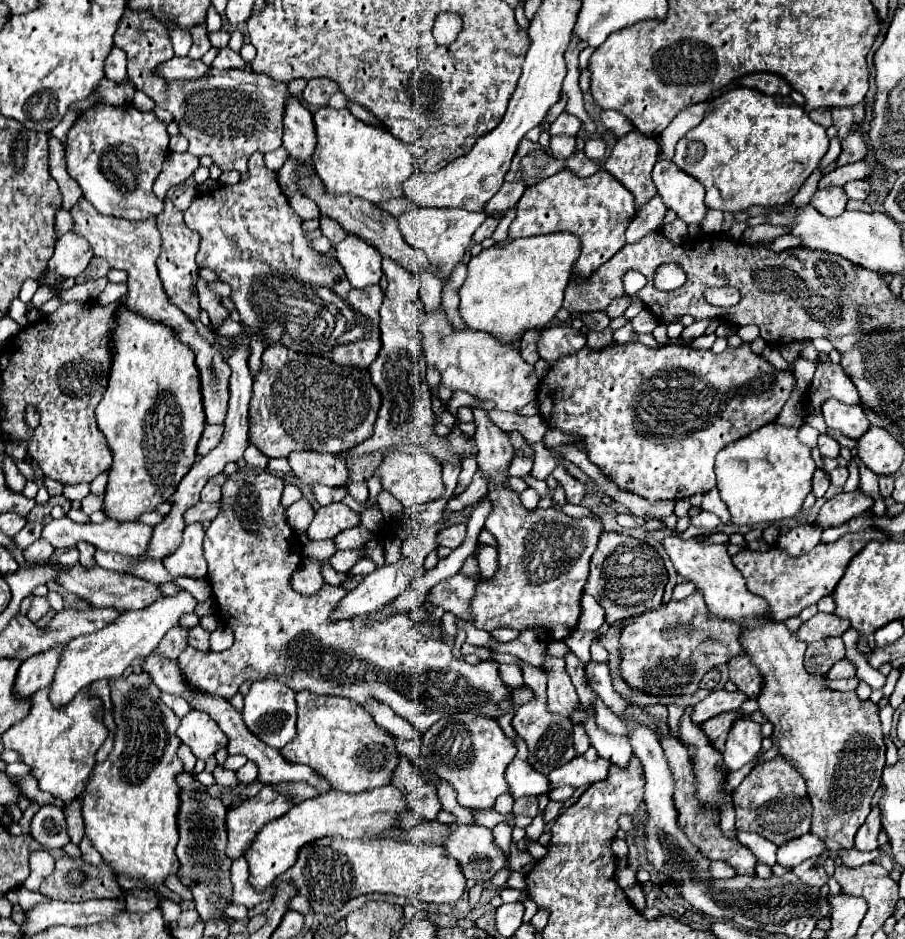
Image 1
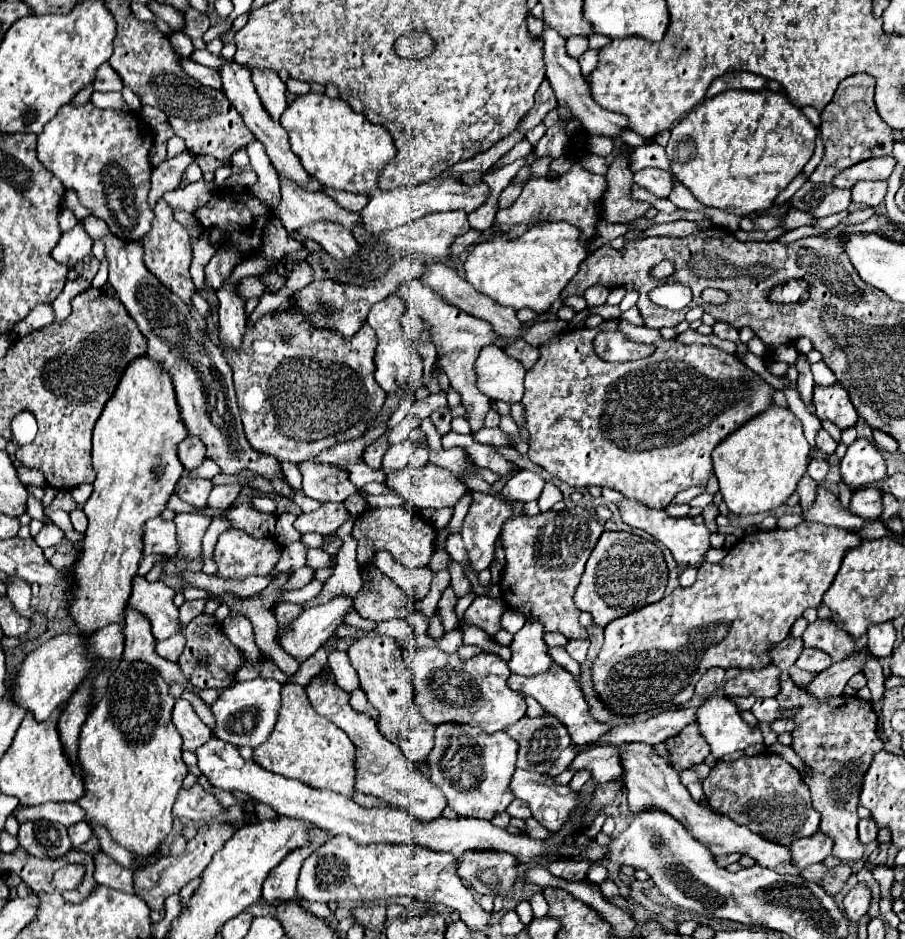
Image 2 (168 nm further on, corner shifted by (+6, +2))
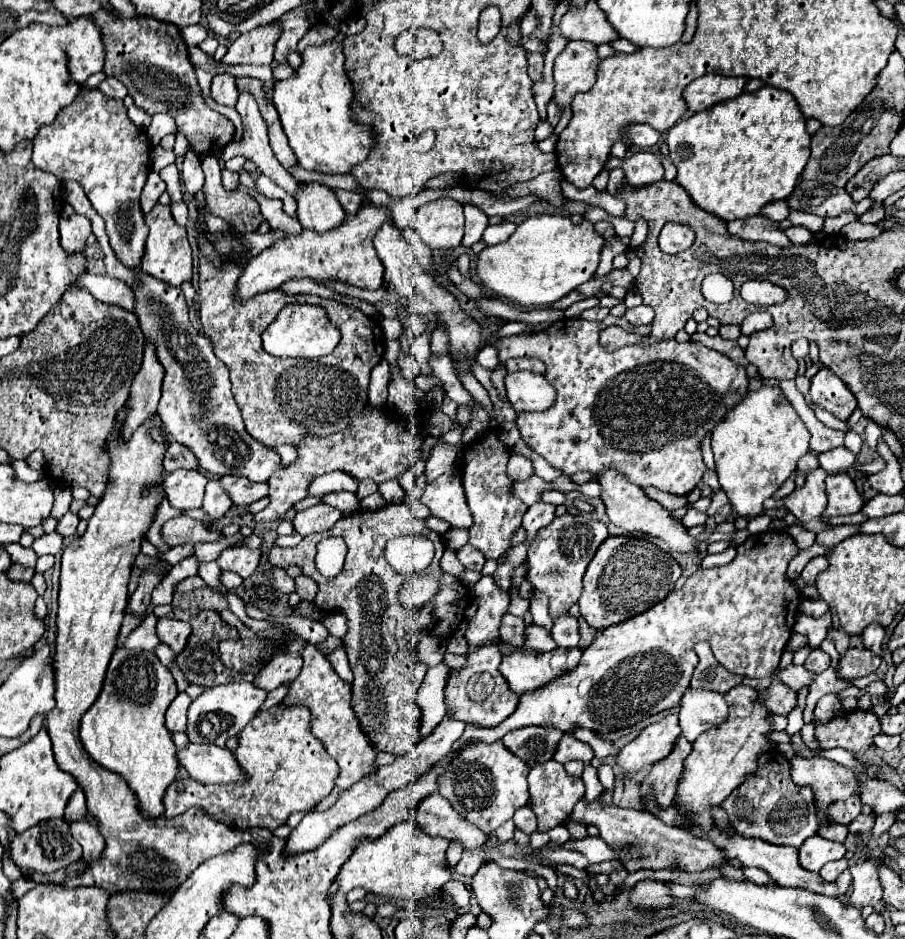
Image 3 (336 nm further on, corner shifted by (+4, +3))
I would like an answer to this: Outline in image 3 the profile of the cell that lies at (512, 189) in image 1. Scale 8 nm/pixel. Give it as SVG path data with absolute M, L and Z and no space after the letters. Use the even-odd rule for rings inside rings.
M570 41L554 61L554 101L568 107L578 91L592 89L598 63L600 59L594 43Z

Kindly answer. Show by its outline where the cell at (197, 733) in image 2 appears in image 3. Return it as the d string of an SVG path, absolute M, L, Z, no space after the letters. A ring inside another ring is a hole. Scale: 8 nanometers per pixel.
M178 693L178 697L170 703L170 707L166 709L164 721L166 727L174 733L174 731L184 731L186 729L186 709L192 703L192 699L186 693Z

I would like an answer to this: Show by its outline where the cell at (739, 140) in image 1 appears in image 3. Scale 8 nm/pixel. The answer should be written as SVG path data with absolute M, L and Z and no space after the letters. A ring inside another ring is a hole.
M764 85L756 93L742 93L734 99L716 103L704 113L682 119L668 131L666 143L670 147L670 159L678 169L678 185L686 189L700 209L722 217L724 221L758 215L764 205L788 199L810 157L810 135L806 133L806 119L802 117L798 103L790 93L770 85Z

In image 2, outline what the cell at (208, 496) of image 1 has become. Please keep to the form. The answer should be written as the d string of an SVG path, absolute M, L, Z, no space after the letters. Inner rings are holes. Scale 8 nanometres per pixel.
M182 476L182 480L176 486L176 494L192 506L204 506L212 486L214 484L210 480L188 480L186 476Z

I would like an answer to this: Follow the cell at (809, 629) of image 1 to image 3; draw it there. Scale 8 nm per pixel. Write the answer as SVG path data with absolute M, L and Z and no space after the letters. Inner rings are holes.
M848 649L846 655L840 659L840 675L844 679L866 677L874 673L880 665L880 657L870 653L870 649Z

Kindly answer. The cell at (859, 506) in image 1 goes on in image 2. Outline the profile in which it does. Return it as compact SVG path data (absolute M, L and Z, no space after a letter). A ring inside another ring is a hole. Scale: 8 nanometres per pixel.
M858 488L852 492L852 500L848 506L854 514L860 514L862 518L878 520L882 514L882 500L878 488Z

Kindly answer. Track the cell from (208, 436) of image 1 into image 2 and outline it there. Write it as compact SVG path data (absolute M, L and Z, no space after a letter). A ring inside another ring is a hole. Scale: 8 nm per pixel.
M196 436L184 438L184 440L180 442L180 446L178 446L178 458L180 458L180 462L184 464L186 470L196 468L196 466L202 462L204 456L206 456L206 446L204 446L204 442L202 442L200 438L196 438Z

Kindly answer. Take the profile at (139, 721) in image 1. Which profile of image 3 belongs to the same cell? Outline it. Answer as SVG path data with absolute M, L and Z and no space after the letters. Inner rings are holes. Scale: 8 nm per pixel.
M118 647L110 659L102 693L80 719L80 741L88 755L128 781L146 817L162 815L162 793L178 771L174 743L164 725L164 713L176 695L170 671L154 653Z

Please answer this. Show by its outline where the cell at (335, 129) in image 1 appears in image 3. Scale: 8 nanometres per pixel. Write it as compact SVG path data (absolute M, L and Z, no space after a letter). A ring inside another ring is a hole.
M326 41L318 47L306 47L302 53L302 65L294 69L294 75L284 81L274 83L274 93L272 93L272 103L278 109L282 129L288 137L288 145L292 147L298 165L302 165L308 171L320 171L320 173L350 173L350 169L358 163L362 163L370 149L374 147L374 131L366 125L358 125L350 119L352 115L352 83L346 77L344 71L344 55L342 55L342 45L332 41Z

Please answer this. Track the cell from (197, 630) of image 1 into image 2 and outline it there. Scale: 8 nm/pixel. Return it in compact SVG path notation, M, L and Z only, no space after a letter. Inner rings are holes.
M200 614L198 618L194 618L188 628L184 628L184 636L186 636L186 646L184 652L178 658L180 668L184 670L184 674L188 674L190 682L196 682L196 686L200 688L228 688L234 684L234 676L228 678L228 670L232 670L236 674L236 666L240 666L240 652L238 648L222 634L220 626L216 628L216 620L212 616Z

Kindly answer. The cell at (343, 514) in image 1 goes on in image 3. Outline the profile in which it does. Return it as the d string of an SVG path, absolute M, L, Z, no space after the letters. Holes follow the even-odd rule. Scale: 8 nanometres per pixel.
M318 503L310 509L298 511L292 523L294 523L296 533L306 537L306 535L312 535L312 533L328 531L340 517L342 517L342 513L338 513L338 509L334 509L332 505Z

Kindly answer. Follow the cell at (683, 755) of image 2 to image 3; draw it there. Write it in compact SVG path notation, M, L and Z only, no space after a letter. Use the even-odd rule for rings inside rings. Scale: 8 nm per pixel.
M680 737L670 757L666 757L666 761L658 761L658 765L654 765L652 771L644 777L640 797L652 795L660 809L668 809L674 801L674 787L678 785L684 759L690 755L690 749L692 745L684 737Z

